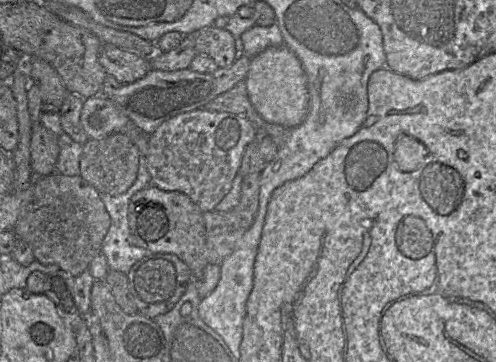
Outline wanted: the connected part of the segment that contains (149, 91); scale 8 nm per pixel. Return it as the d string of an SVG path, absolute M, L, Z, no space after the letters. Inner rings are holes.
M243 56L235 60L231 66L218 67L212 73L198 73L190 68L176 71L151 70L133 83L123 84L109 98L129 118L133 126L149 135L166 120L185 112L202 109L215 97L245 80L250 61L250 58Z

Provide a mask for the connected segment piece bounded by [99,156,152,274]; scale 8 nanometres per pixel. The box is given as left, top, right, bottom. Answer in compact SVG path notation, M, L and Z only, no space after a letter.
M140 156L136 180L125 193L118 196L99 193L110 216L110 226L101 246L101 253L107 260L109 270L128 274L137 261L152 254L134 245L128 224L128 206L131 197L151 184L146 161L146 156Z

